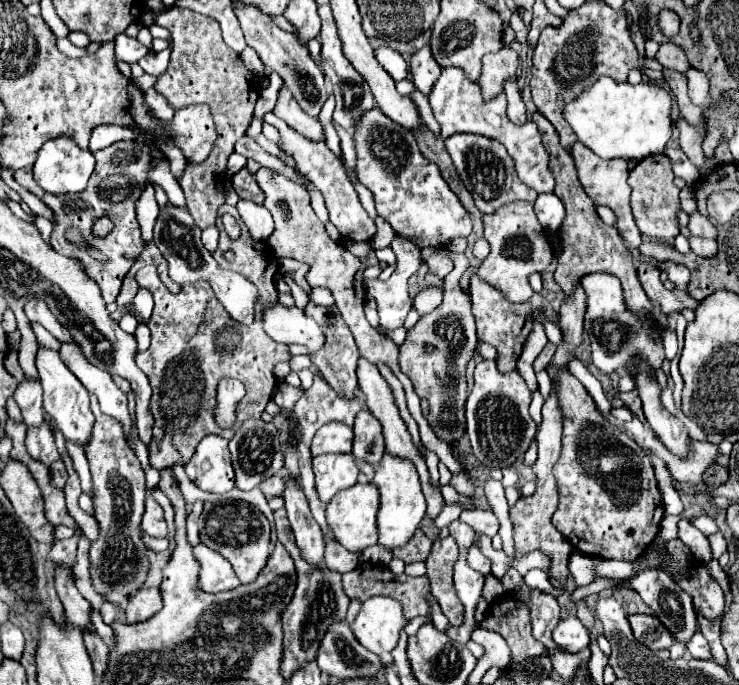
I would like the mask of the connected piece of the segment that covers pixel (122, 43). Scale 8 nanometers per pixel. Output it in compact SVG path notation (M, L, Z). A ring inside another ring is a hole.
M118 34L114 44L116 44L116 58L122 62L128 62L128 64L138 62L148 52L148 48L144 44L140 44L136 38L130 38L126 34Z

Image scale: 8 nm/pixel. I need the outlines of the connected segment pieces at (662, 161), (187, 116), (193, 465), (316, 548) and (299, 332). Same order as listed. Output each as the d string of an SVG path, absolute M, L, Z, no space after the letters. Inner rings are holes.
M656 154L640 160L628 178L628 184L632 186L630 204L632 204L636 226L640 228L642 234L658 238L662 242L672 242L680 232L676 220L676 212L680 208L680 200L678 200L680 190L674 186L672 180L674 180L674 172L666 154Z
M206 104L180 108L172 120L172 132L174 144L184 152L186 160L190 162L202 162L216 142L214 120Z
M216 434L206 436L198 444L192 460L186 464L186 474L202 490L214 494L230 492L236 484L234 470L230 464L228 440Z
M288 480L282 496L286 500L286 512L296 536L296 546L300 548L300 556L304 556L306 562L314 568L324 566L324 536L320 526L310 514L308 502L300 486Z
M268 306L264 310L264 330L276 342L302 344L310 352L318 352L324 346L324 332L320 332L320 326L296 306Z

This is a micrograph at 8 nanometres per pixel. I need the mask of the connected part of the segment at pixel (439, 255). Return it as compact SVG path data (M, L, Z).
M424 248L422 260L428 266L428 270L440 278L444 278L452 270L452 260L448 258L448 254L443 248Z

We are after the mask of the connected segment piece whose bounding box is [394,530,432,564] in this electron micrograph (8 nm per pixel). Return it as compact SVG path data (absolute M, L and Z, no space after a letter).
M416 530L412 540L408 540L408 544L404 548L396 548L394 556L404 560L406 564L408 562L418 562L418 560L424 562L426 556L430 554L430 546L432 546L432 540L422 530Z

